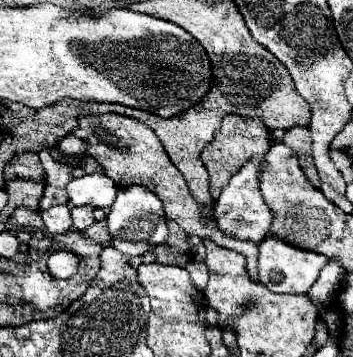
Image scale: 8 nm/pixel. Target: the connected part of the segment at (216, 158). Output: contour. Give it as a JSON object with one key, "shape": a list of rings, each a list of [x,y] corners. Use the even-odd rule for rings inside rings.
{"shape":[[[238,115],[224,117],[224,123],[222,123],[220,131],[212,139],[212,143],[208,143],[202,151],[202,161],[204,161],[204,165],[208,169],[208,175],[210,175],[210,195],[212,195],[212,199],[218,199],[222,189],[228,185],[230,177],[244,163],[248,163],[256,155],[266,155],[270,145],[272,145],[270,129],[260,119],[246,119],[246,117],[238,117]]]}

